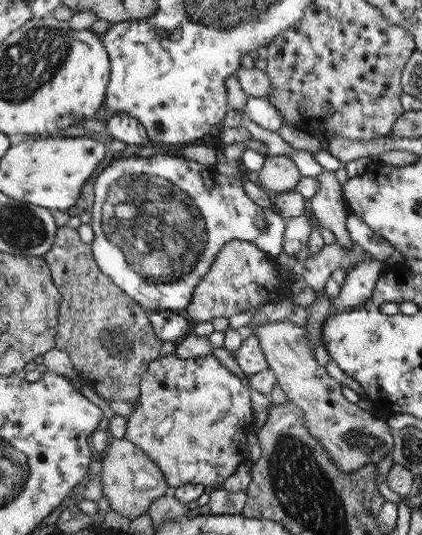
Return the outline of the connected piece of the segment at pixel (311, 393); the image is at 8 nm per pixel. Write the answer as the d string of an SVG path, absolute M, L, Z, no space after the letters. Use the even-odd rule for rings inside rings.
M289 320L260 325L254 334L264 349L269 368L275 375L276 384L286 394L286 399L303 411L305 427L332 457L334 464L345 473L355 473L369 464L377 464L395 447L395 438L387 421L371 419L371 413L349 403L341 395L341 383L331 379L327 371L317 365L310 343L305 339L307 331Z

